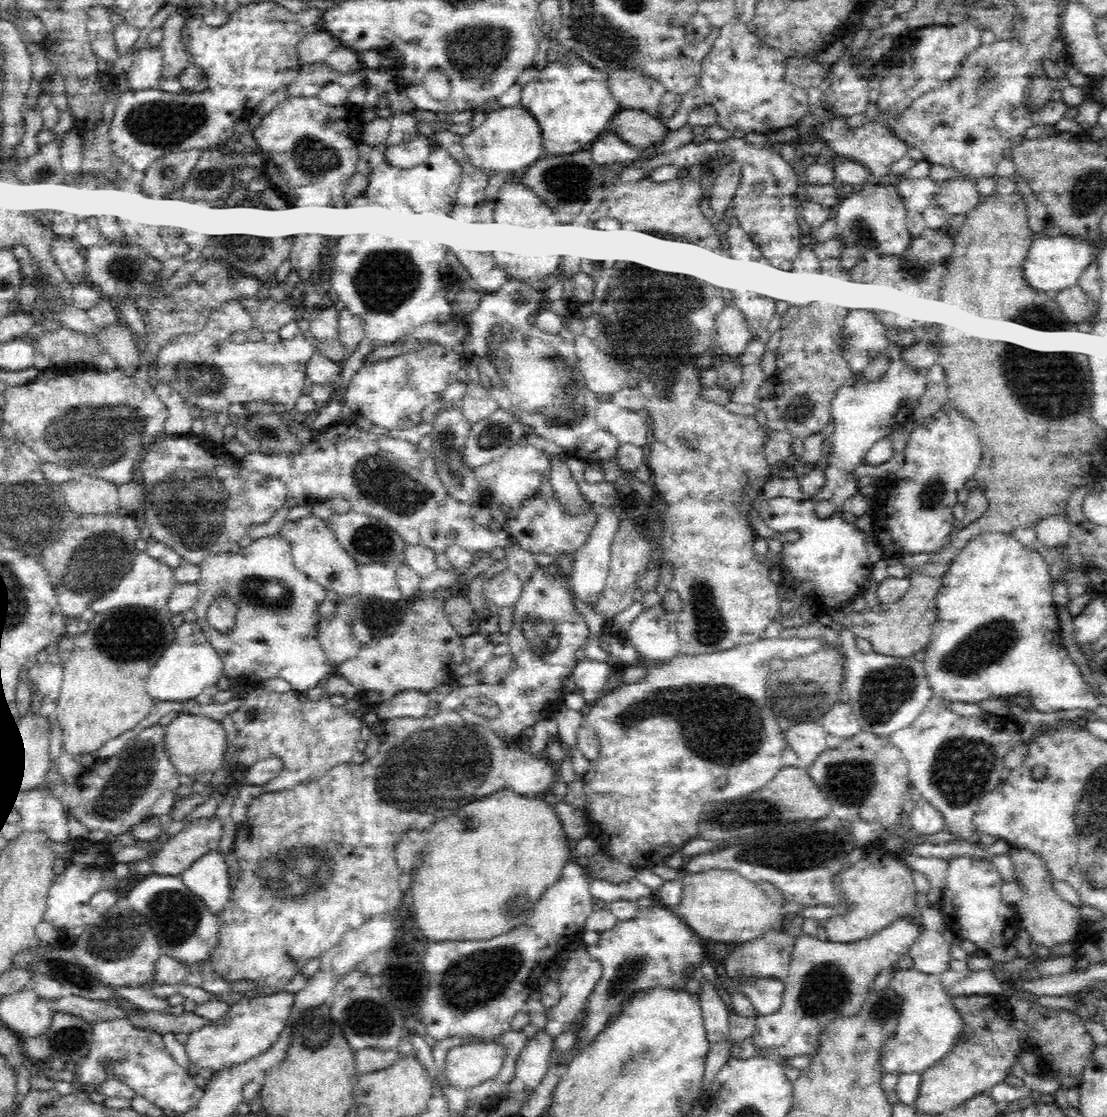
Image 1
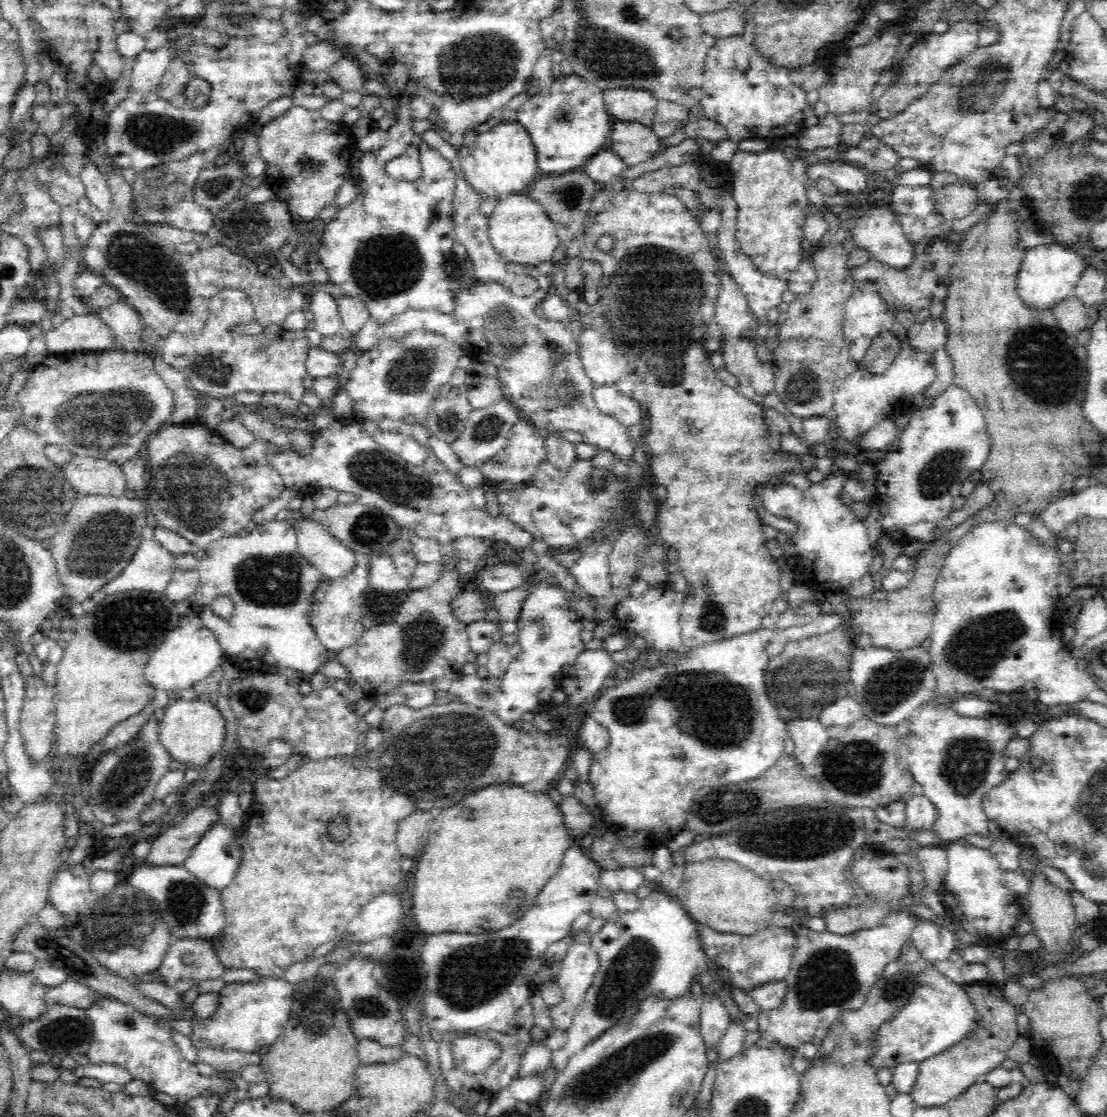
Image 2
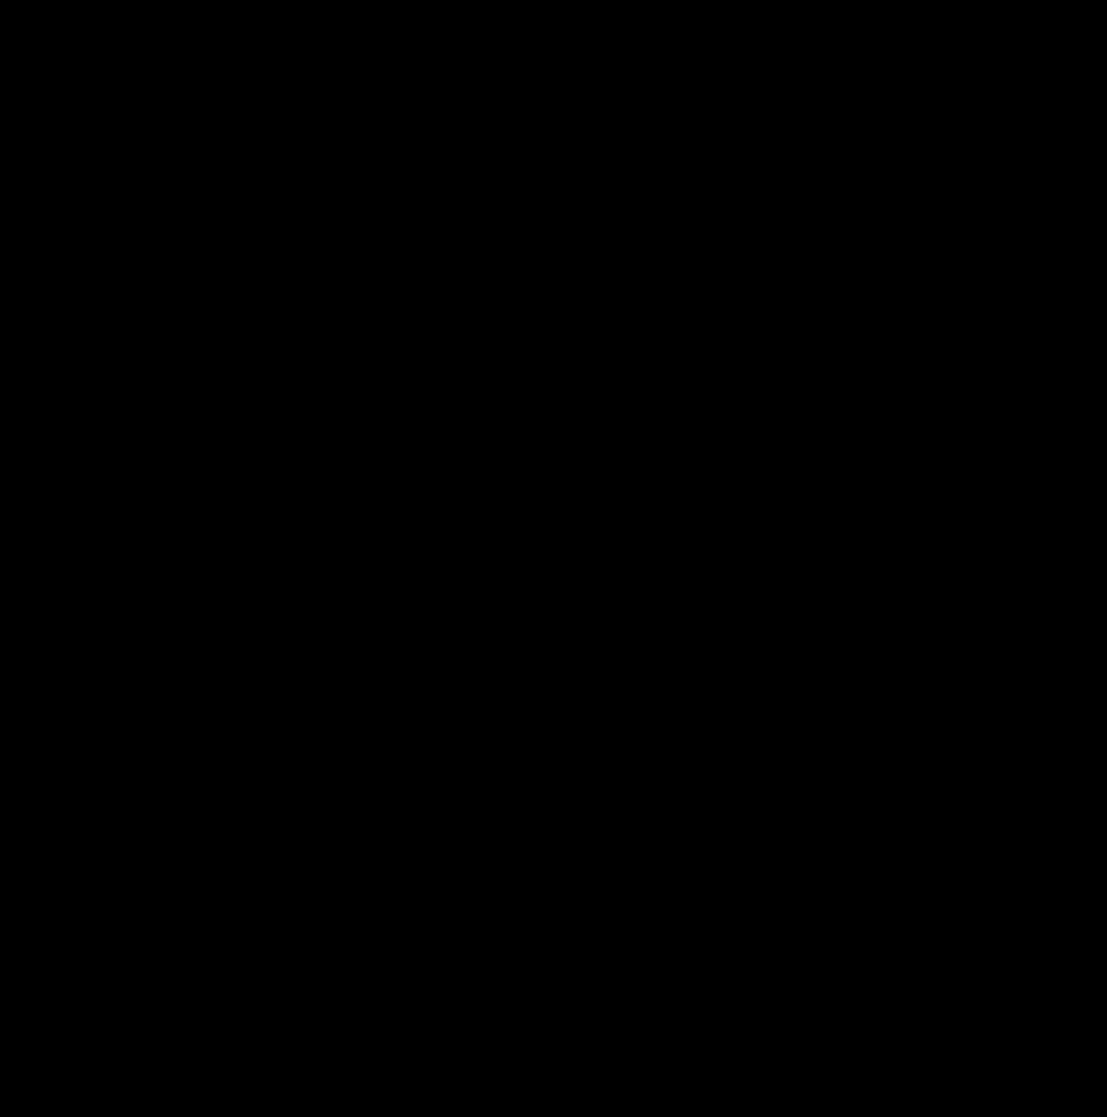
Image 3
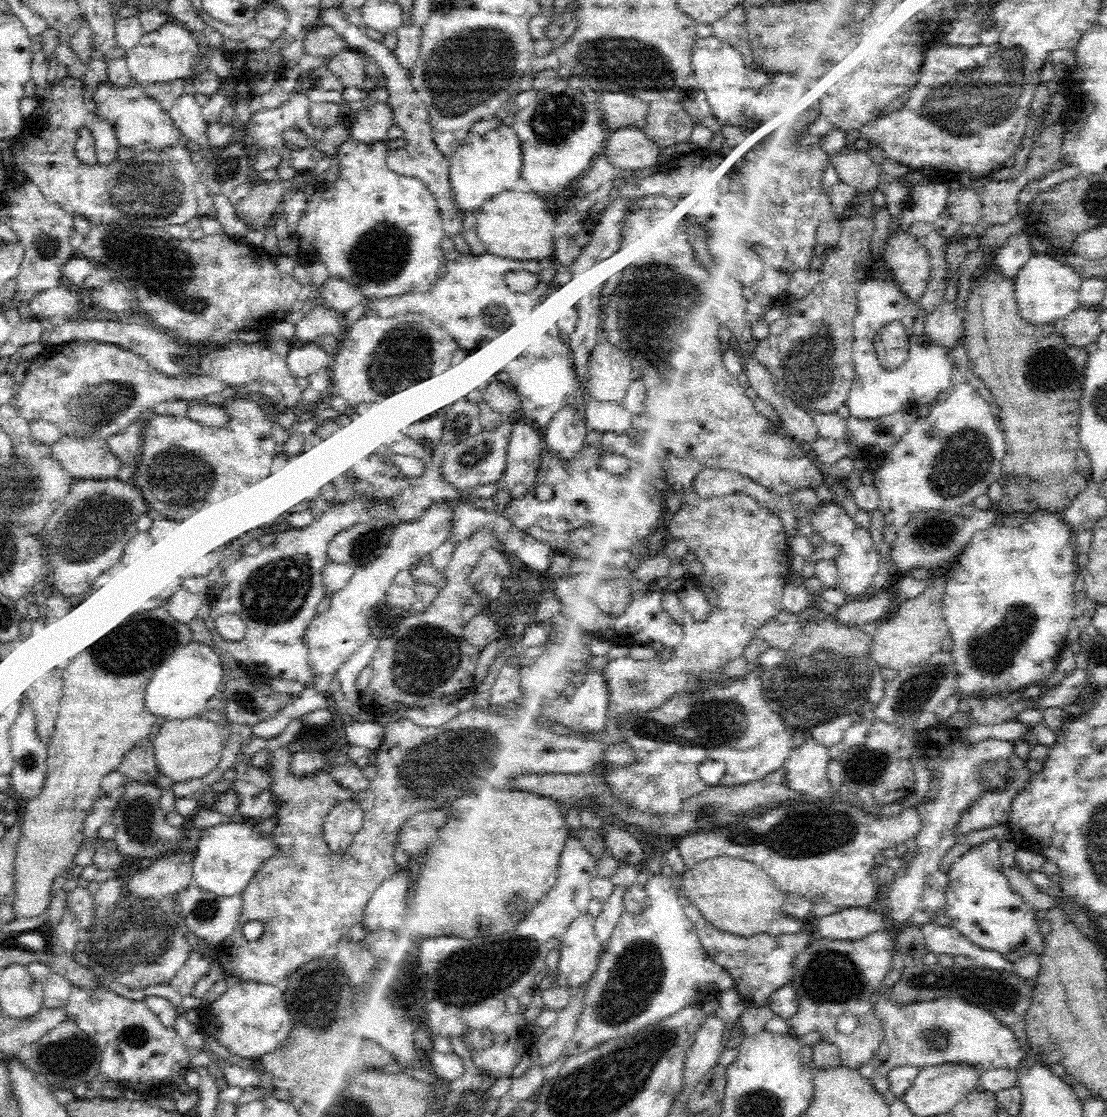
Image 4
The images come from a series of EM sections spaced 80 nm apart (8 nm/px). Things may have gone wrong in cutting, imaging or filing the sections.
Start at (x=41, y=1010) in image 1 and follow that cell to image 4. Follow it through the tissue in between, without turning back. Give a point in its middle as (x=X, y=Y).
(x=21, y=995)

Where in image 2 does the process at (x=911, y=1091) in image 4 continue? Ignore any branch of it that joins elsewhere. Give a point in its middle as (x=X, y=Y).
(x=941, y=1080)

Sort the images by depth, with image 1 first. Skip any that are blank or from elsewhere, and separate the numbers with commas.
1, 2, 4

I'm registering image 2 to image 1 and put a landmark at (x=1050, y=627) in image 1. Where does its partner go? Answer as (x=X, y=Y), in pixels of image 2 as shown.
(x=1051, y=621)

